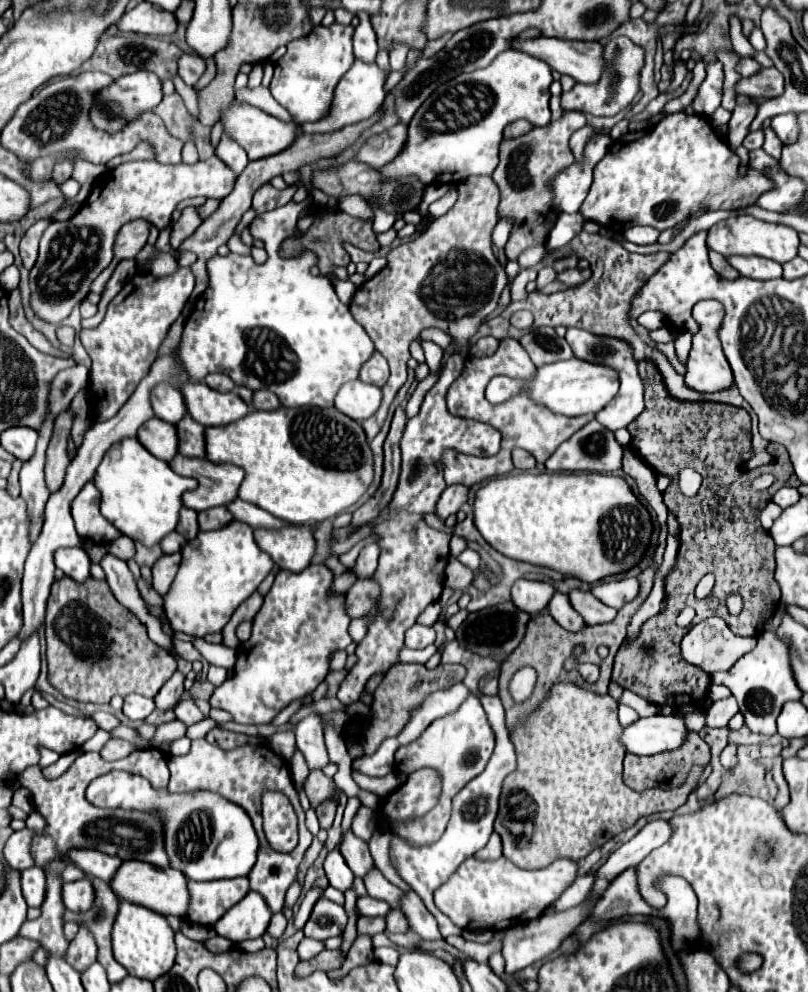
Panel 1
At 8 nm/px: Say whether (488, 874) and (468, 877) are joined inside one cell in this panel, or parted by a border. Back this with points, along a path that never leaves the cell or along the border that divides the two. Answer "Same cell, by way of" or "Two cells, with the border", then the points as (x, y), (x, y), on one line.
Same cell, by way of (476, 878)

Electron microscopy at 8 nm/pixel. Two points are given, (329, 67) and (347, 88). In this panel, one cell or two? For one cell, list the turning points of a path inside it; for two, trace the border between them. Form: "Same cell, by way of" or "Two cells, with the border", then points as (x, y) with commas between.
Two cells, with the border (299, 126), (307, 122), (318, 122), (329, 115), (335, 88), (347, 73), (347, 70), (351, 69), (356, 58)

